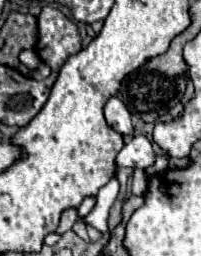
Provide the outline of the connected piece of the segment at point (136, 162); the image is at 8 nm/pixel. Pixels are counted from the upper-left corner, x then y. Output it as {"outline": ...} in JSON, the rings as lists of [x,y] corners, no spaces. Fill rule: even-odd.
{"outline":[[[133,137],[116,157],[119,167],[147,169],[155,163],[155,153],[151,149],[151,141],[147,137]]]}

